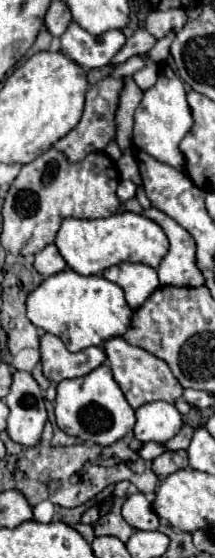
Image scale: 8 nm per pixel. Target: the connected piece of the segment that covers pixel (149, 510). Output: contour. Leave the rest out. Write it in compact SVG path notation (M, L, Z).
M133 493L125 499L123 503L123 519L133 527L133 529L143 529L143 531L155 531L159 527L159 517L155 515L151 501L143 493Z

